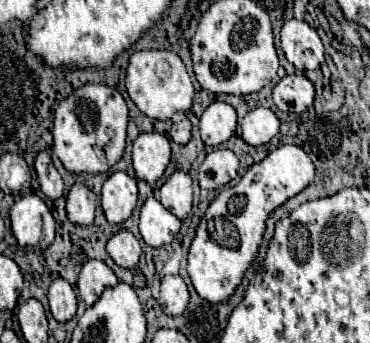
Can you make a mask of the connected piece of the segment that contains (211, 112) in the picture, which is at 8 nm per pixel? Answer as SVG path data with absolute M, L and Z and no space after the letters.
M213 101L201 115L199 131L201 139L209 147L223 145L233 133L237 125L237 113L229 103Z

